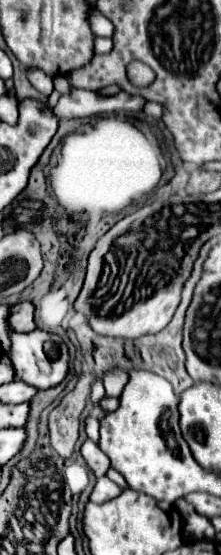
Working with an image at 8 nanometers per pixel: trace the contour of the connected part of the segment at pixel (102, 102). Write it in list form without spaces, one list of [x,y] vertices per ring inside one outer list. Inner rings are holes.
[[[72,89],[70,95],[60,97],[60,101],[54,107],[54,113],[62,119],[72,117],[94,117],[100,113],[116,113],[116,111],[144,111],[146,99],[128,95],[128,93],[116,93],[116,95],[102,95],[100,91],[88,91],[88,89]]]

